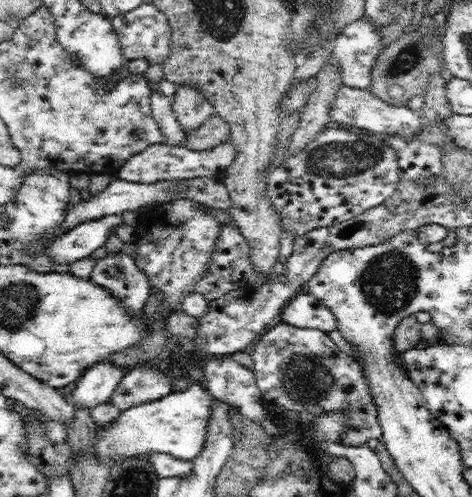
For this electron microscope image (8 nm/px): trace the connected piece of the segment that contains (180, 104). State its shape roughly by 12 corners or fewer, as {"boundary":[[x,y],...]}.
{"boundary":[[190,84],[176,86],[171,106],[186,132],[215,114]]}

